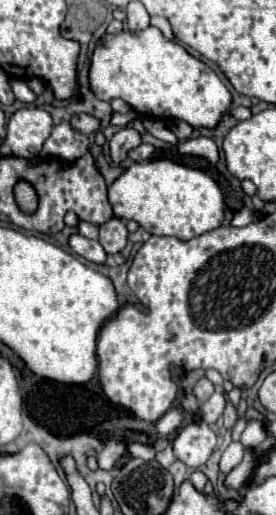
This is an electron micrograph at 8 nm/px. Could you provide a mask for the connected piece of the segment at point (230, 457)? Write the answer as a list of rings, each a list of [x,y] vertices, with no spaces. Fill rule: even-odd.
[[[232,442],[232,444],[224,450],[224,454],[222,454],[220,470],[222,470],[222,472],[230,472],[234,466],[238,466],[240,460],[242,460],[242,452],[252,452],[252,450],[248,450],[246,446],[242,446],[242,442]]]

